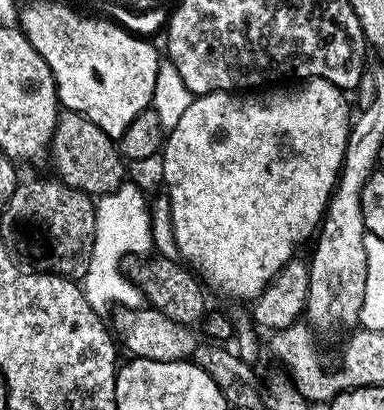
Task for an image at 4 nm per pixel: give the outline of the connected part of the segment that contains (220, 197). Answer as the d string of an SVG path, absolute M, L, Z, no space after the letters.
M311 79L300 84L301 91L277 91L281 89L261 89L256 93L234 93L232 91L213 91L210 95L199 95L194 98L191 105L187 105L187 113L183 113L183 118L180 119L179 125L168 128L167 138L165 140L165 146L159 156L159 164L161 163L161 175L165 178L167 188L167 194L170 199L171 209L171 225L174 226L174 241L178 246L178 253L180 258L184 260L186 264L210 288L214 287L217 291L222 291L225 295L230 295L233 299L250 299L250 301L256 300L259 295L264 293L264 289L276 275L287 265L289 259L294 258L298 254L297 246L300 245L304 239L312 240L315 232L320 228L322 220L325 218L325 211L329 208L329 199L333 196L333 191L337 188L337 179L341 175L341 166L343 165L343 157L345 156L345 150L347 149L347 139L349 137L349 129L351 126L351 114L349 115L349 103L346 96L343 94L341 88L335 86L334 83L329 83L325 79Z

